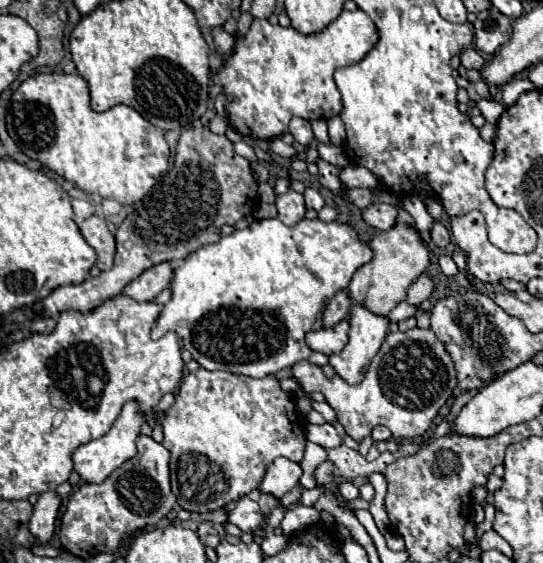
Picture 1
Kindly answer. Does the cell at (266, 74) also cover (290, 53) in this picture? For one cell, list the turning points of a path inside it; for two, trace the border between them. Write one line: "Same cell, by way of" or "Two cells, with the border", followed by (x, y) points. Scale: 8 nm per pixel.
Same cell, by way of (291, 47)

